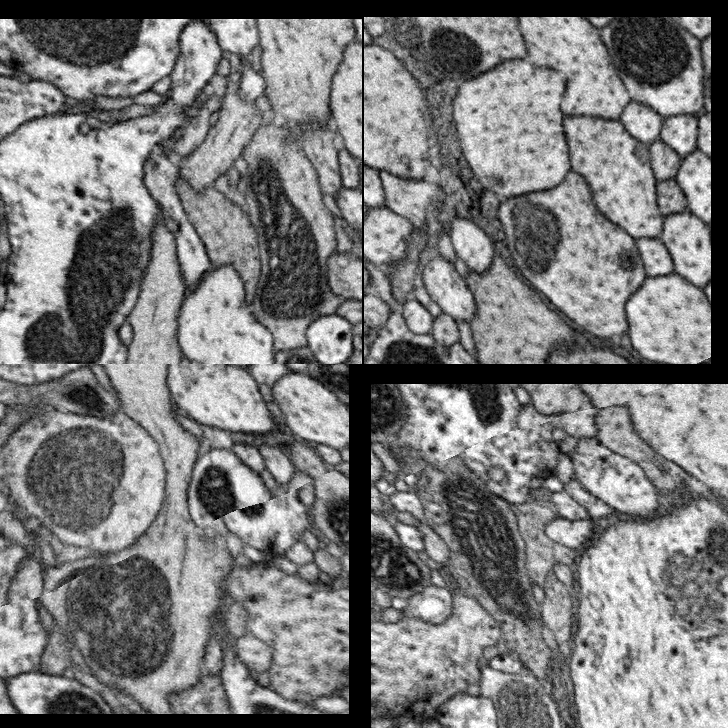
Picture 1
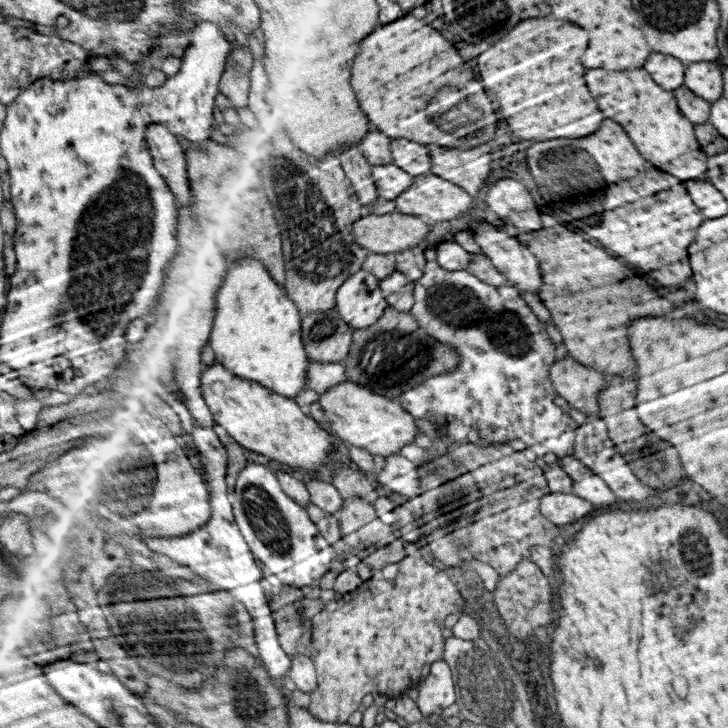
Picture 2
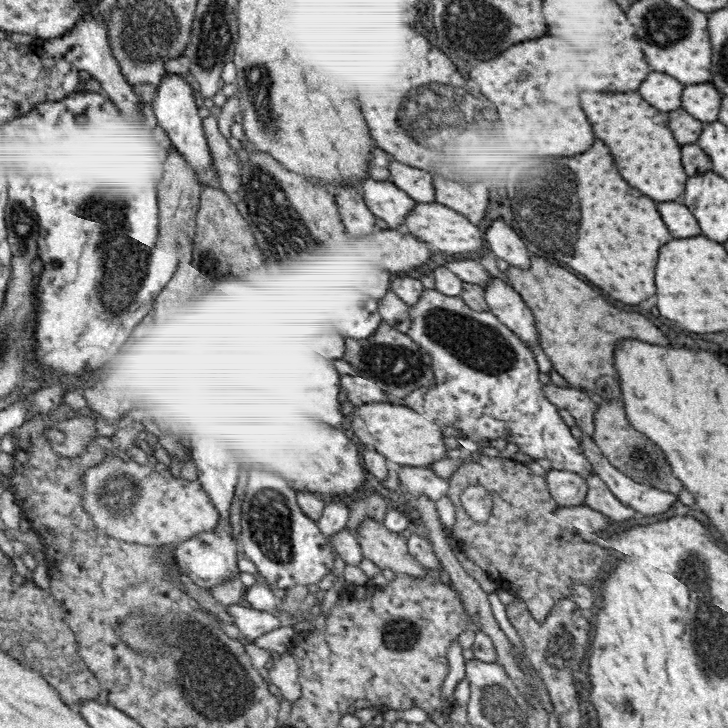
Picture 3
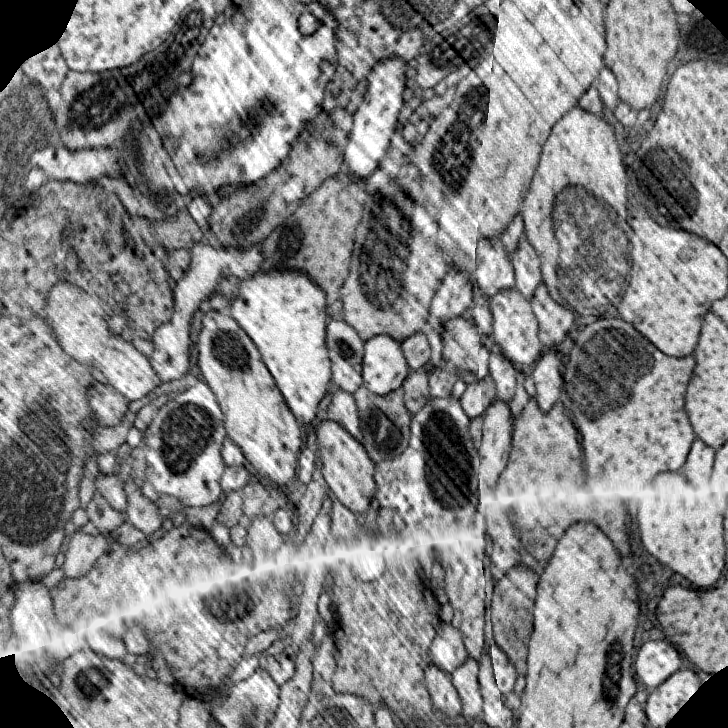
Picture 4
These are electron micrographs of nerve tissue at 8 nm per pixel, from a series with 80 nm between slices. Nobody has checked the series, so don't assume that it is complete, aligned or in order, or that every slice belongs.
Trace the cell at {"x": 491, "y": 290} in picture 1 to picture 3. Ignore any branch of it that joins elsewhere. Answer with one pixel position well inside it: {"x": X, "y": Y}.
{"x": 578, "y": 331}

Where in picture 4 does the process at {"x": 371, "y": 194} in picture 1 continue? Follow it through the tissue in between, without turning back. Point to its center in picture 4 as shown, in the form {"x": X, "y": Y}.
{"x": 528, "y": 268}

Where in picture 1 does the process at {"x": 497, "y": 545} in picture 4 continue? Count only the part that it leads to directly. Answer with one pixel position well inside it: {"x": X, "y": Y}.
{"x": 577, "y": 419}

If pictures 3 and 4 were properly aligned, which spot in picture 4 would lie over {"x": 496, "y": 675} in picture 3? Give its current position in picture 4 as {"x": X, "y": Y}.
{"x": 270, "y": 694}

